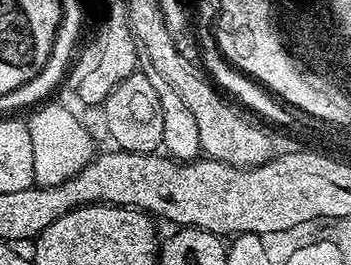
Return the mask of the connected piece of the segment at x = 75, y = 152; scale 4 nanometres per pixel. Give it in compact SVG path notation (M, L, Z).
M40 106L30 112L31 119L26 120L29 137L33 147L33 173L35 183L41 187L61 185L61 181L69 181L97 154L95 143L83 123L75 115L70 115L63 107Z

